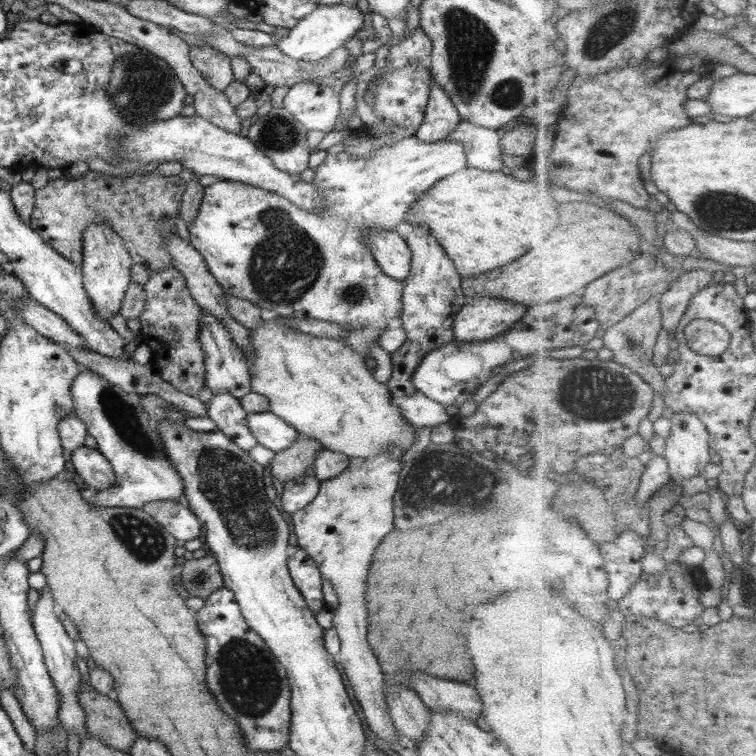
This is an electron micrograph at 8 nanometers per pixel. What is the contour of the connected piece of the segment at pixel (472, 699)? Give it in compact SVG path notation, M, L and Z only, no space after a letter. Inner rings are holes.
M412 672L408 680L410 687L420 695L422 703L430 711L456 711L474 723L483 714L481 696L474 686L456 680L436 678L424 672Z

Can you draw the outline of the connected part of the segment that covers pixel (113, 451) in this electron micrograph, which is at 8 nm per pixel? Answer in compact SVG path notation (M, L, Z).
M80 366L80 373L74 377L70 392L74 398L75 416L87 427L88 435L96 439L98 452L109 461L115 474L113 485L96 494L90 505L143 508L147 503L160 501L186 505L182 478L166 457L158 432L138 394L124 392L84 366Z

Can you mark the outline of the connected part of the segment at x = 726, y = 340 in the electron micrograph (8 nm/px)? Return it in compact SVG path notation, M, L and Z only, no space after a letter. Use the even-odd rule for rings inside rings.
M696 319L687 325L690 346L698 353L722 356L733 342L733 334L721 322L712 319Z

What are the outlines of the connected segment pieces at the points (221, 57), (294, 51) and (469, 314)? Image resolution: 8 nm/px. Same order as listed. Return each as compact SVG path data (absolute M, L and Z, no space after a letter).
M210 45L190 46L189 56L194 68L216 90L224 92L235 81L231 58Z
M322 6L289 29L288 36L275 42L282 52L293 59L316 62L342 47L364 25L364 15L353 6Z
M502 297L471 298L455 314L452 328L459 341L487 341L512 328L527 307Z

